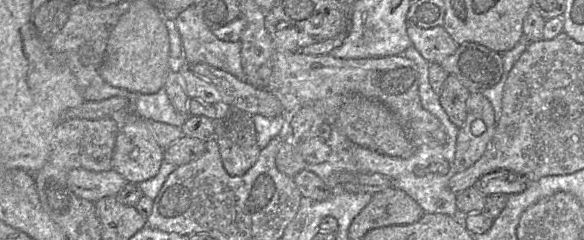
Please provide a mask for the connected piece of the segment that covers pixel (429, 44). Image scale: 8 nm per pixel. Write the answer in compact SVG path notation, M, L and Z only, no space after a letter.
M407 25L407 35L418 52L428 62L440 64L445 58L455 53L457 44L442 26L422 29Z

